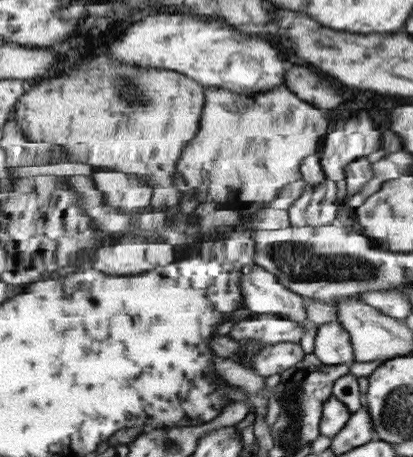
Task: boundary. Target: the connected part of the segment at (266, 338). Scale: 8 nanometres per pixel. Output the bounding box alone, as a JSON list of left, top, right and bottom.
[229,314,305,344]

